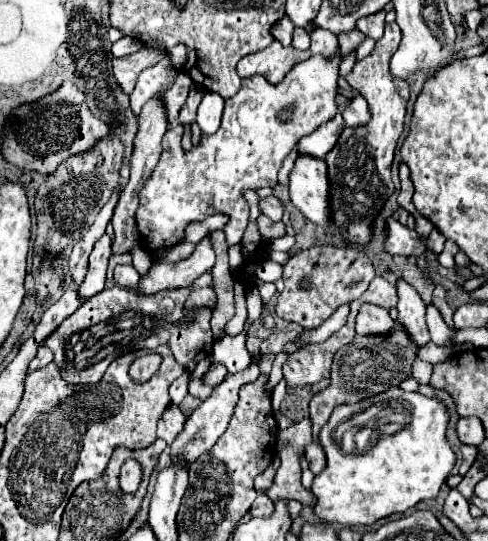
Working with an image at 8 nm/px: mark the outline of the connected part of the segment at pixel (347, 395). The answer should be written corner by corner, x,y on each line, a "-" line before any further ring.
395,325
395,331
383,339
383,335
355,335
355,341
343,345
333,359
331,365
331,383
327,389
319,391
311,399
311,423
313,423
313,441
319,443
319,431
323,425
327,425
327,419
331,417
331,411
337,405
343,403
359,403
361,399
379,395
387,389
399,387
405,379
411,377
411,363
417,361
417,351
421,347
413,345
411,339
407,339
407,331

